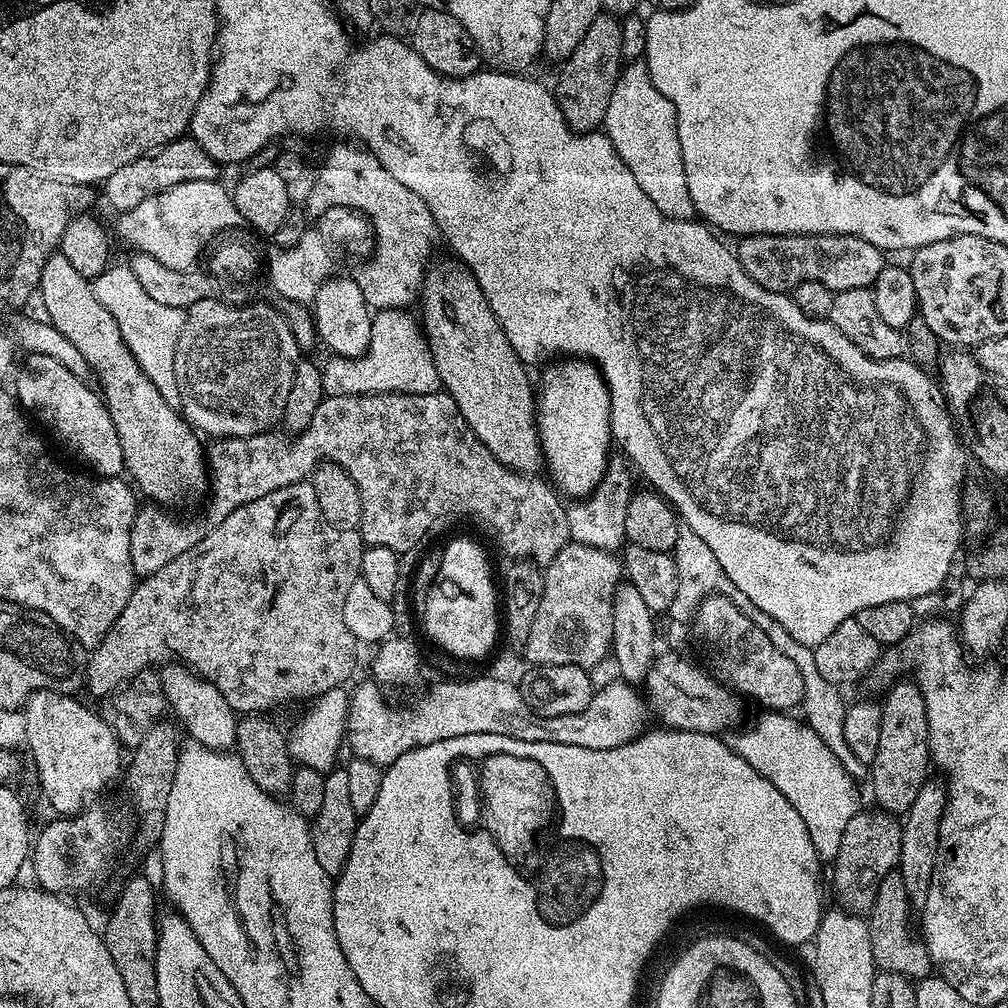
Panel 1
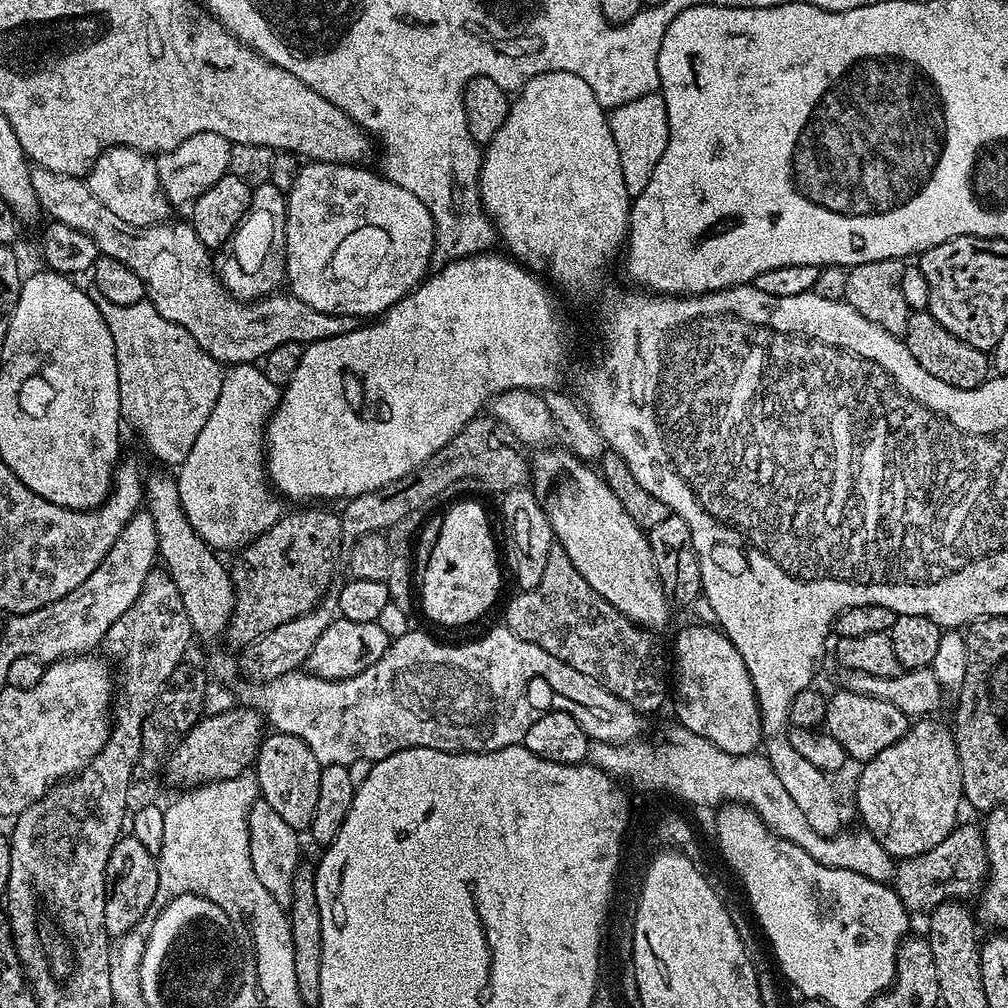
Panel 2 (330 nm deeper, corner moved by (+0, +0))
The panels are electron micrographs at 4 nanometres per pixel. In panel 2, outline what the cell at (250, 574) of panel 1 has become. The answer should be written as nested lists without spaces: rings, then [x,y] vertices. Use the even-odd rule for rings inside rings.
[[[304,506],[301,512],[290,511],[279,522],[270,526],[252,544],[246,545],[235,558],[236,565],[231,565],[230,575],[236,591],[236,604],[232,607],[232,616],[228,620],[227,639],[232,639],[236,646],[254,642],[262,634],[282,626],[290,618],[298,618],[319,604],[325,592],[333,587],[332,575],[336,572],[336,559],[340,556],[340,518],[335,511],[327,512],[324,506]]]

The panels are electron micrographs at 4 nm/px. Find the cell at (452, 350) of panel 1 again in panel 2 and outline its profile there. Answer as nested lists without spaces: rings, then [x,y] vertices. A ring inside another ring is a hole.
[[[552,446],[541,447],[541,452],[531,457],[530,487],[550,522],[555,543],[564,547],[570,562],[574,562],[574,570],[578,570],[578,574],[582,574],[582,578],[586,578],[586,582],[590,582],[590,586],[594,586],[594,590],[598,590],[598,594],[602,594],[602,598],[606,598],[614,610],[642,628],[657,630],[666,627],[670,605],[654,566],[654,554],[650,550],[645,529],[639,528],[631,520],[630,514],[626,514],[622,502],[614,498],[610,486],[606,486],[595,467],[589,466],[563,446],[548,447]]]

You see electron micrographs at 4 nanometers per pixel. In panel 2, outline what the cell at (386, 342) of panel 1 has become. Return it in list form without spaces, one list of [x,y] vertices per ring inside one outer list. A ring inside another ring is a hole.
[[[256,364],[229,365],[224,371],[222,387],[210,417],[202,426],[201,433],[194,440],[190,453],[178,466],[176,485],[179,501],[193,530],[216,552],[222,550],[241,551],[252,544],[262,533],[276,525],[284,515],[283,501],[276,496],[264,498],[266,476],[263,468],[266,464],[267,423],[280,404],[282,390],[266,378],[263,369]]]

